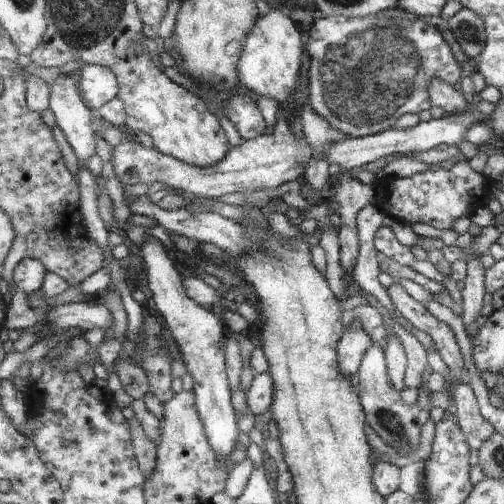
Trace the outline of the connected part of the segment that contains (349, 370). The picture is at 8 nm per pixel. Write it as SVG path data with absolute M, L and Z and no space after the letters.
M356 323L343 334L339 342L338 370L349 379L353 374L358 374L365 352L371 347L372 339L368 336L366 329Z

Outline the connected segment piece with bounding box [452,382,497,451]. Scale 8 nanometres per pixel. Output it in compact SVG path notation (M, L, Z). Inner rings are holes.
M459 382L452 389L458 415L456 424L465 434L468 446L479 451L497 430L481 414L471 386Z

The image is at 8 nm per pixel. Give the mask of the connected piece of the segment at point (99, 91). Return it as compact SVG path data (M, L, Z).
M85 65L81 67L79 90L87 106L96 112L105 104L118 98L118 79L108 67Z

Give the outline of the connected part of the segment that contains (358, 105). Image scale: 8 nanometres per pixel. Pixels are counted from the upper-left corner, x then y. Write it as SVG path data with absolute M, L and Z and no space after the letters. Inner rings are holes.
M391 10L391 14L375 14L375 18L324 17L317 19L309 31L310 54L309 103L334 130L349 137L375 135L393 126L399 126L403 114L421 114L429 110L431 103L430 83L436 77L451 85L462 81L463 68L455 60L443 34L431 22L419 22L419 18L407 18L403 10Z

